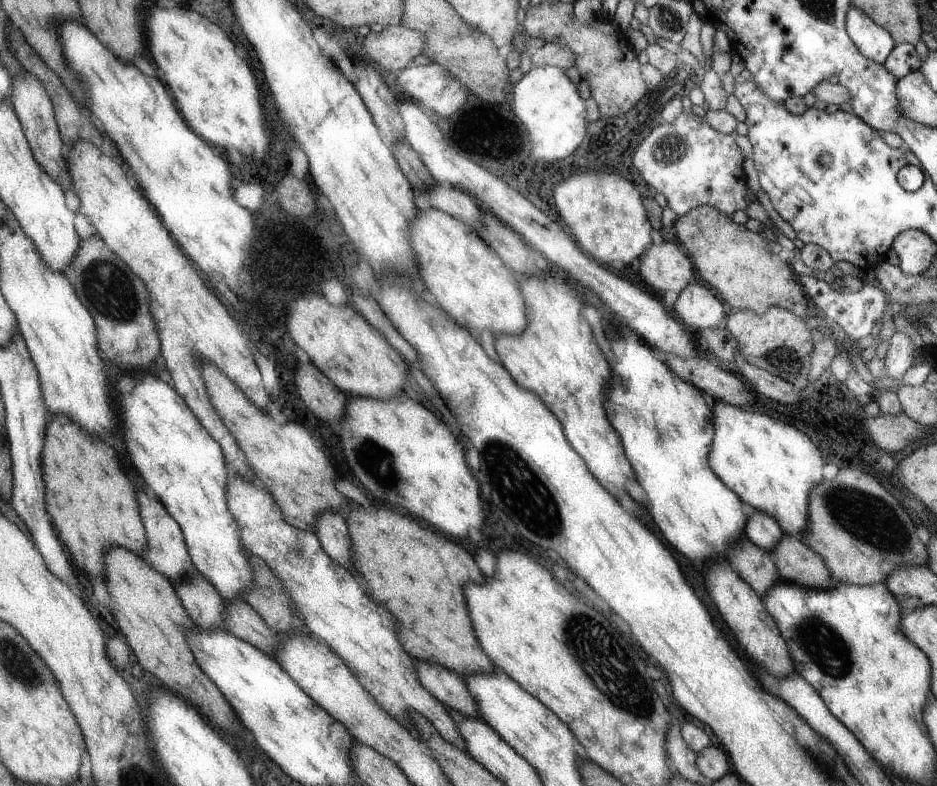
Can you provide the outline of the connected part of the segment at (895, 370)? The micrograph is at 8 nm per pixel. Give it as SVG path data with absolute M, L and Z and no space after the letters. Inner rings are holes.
M896 331L889 340L890 348L885 356L886 377L902 376L915 360L915 346L908 334Z

